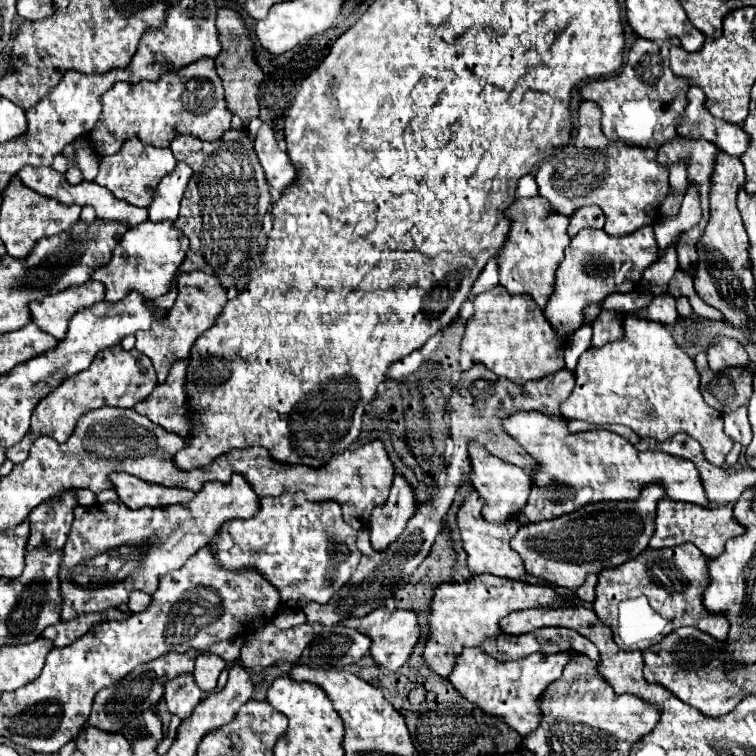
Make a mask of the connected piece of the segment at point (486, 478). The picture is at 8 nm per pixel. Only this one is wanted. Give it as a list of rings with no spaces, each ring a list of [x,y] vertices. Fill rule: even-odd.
[[[470,442],[468,444],[468,458],[470,458],[470,484],[476,488],[476,492],[484,498],[484,508],[482,508],[482,516],[488,522],[504,522],[504,524],[512,524],[516,526],[516,522],[508,522],[508,518],[512,514],[516,514],[516,510],[520,510],[520,506],[524,506],[526,498],[528,498],[528,486],[532,484],[530,476],[518,468],[512,466],[508,462],[502,462],[500,458],[492,456],[484,446],[480,446],[478,442]]]

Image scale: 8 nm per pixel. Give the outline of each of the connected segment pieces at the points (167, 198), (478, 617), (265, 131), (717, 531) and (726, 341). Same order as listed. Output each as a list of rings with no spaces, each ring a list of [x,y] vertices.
[[[178,162],[176,168],[160,180],[156,194],[152,196],[152,202],[148,206],[148,220],[150,222],[178,218],[180,200],[182,200],[182,194],[186,190],[190,176],[192,176],[192,168],[188,168],[186,162]]]
[[[476,574],[468,578],[466,582],[444,582],[438,584],[432,596],[430,604],[430,614],[428,614],[428,640],[424,646],[424,662],[426,666],[436,672],[438,676],[448,674],[452,670],[452,662],[456,660],[456,654],[460,654],[462,648],[480,648],[484,654],[500,660],[500,662],[510,662],[510,660],[520,660],[526,658],[528,654],[542,652],[542,654],[556,654],[556,652],[580,652],[586,654],[588,658],[596,660],[598,650],[588,642],[588,638],[576,634],[574,630],[568,628],[544,628],[544,630],[534,630],[522,636],[510,636],[510,634],[500,634],[498,622],[500,618],[508,616],[510,612],[518,608],[536,608],[536,606],[564,606],[566,602],[556,596],[554,588],[544,586],[544,584],[522,584],[522,582],[510,582],[508,578],[492,576],[492,574]]]
[[[268,124],[260,126],[260,130],[256,134],[254,150],[258,154],[262,168],[264,168],[266,182],[272,188],[282,192],[286,186],[290,186],[294,182],[296,170],[294,170],[288,154],[284,150],[280,150],[280,146],[276,142],[276,134]]]
[[[662,496],[658,500],[656,530],[654,530],[654,536],[650,538],[650,546],[652,548],[668,548],[668,546],[692,542],[708,558],[718,558],[720,552],[724,550],[724,542],[728,538],[740,536],[742,532],[744,532],[744,528],[738,522],[734,522],[734,518],[732,518],[732,504],[720,504],[716,508],[702,508],[696,504],[676,502],[676,500],[670,500],[668,496]]]
[[[718,336],[706,354],[708,354],[708,364],[712,370],[722,370],[726,366],[750,366],[752,364],[748,360],[744,346],[734,338]]]

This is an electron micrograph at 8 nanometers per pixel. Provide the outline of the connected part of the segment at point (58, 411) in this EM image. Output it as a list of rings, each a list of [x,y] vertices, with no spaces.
[[[112,346],[96,354],[94,362],[88,370],[68,376],[52,394],[42,398],[42,402],[34,408],[30,432],[12,448],[8,448],[8,458],[14,464],[26,460],[32,442],[40,436],[50,436],[56,442],[66,442],[78,422],[78,418],[94,408],[102,406],[118,406],[118,408],[132,408],[136,402],[148,398],[156,386],[156,372],[150,358],[144,358],[138,350],[126,352],[122,346]]]

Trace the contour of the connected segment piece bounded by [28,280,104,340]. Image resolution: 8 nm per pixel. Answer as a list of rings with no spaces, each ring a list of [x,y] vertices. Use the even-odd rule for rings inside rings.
[[[88,280],[80,286],[66,288],[58,294],[42,298],[42,300],[32,300],[28,308],[30,308],[32,322],[40,330],[44,330],[50,336],[54,336],[56,340],[60,340],[60,338],[64,338],[64,334],[68,330],[68,322],[70,322],[72,314],[80,306],[92,306],[100,300],[104,300],[104,286],[100,286],[100,282]]]

